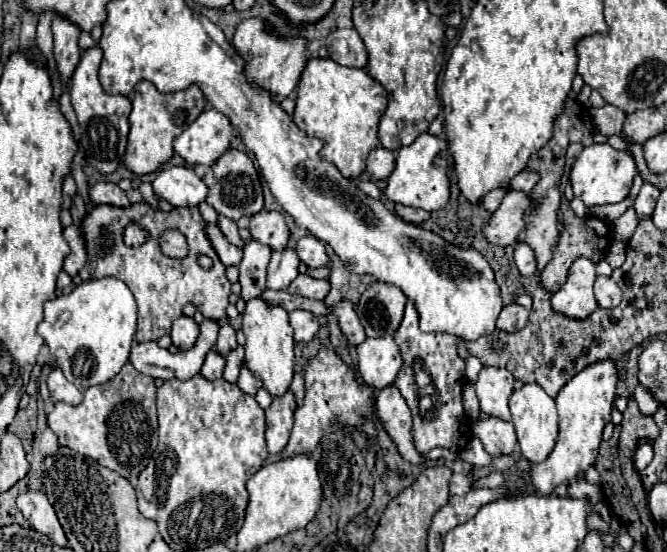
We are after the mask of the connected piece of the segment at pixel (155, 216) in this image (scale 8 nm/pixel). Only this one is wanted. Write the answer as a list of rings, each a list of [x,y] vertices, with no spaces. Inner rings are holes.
[[[132,204],[130,208],[116,208],[116,206],[94,206],[82,220],[80,232],[84,236],[88,262],[84,266],[84,272],[80,276],[86,278],[104,278],[114,276],[122,280],[130,292],[136,298],[138,308],[137,332],[135,339],[138,342],[152,342],[160,340],[170,332],[172,320],[182,316],[182,308],[190,302],[196,306],[196,310],[206,318],[214,322],[226,322],[226,306],[228,298],[232,294],[230,282],[224,274],[224,266],[220,264],[216,252],[208,244],[208,238],[202,232],[204,220],[198,212],[198,208],[178,208],[172,212],[156,212],[150,204]],[[136,222],[140,228],[148,232],[148,240],[142,246],[126,246],[124,244],[124,230],[128,224]],[[166,228],[178,228],[184,232],[190,252],[182,260],[172,260],[162,256],[158,248],[158,238],[162,230]],[[198,256],[212,258],[214,266],[210,270],[200,268]]]

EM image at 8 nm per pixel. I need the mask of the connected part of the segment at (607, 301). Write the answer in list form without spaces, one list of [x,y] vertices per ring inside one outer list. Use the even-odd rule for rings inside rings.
[[[598,276],[594,282],[594,294],[600,308],[614,308],[622,302],[622,290],[612,278]]]

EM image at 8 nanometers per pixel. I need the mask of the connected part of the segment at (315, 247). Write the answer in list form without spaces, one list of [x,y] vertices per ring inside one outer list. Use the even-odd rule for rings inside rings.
[[[314,236],[300,238],[296,244],[296,254],[298,254],[300,262],[304,262],[308,268],[324,268],[328,264],[324,244]]]

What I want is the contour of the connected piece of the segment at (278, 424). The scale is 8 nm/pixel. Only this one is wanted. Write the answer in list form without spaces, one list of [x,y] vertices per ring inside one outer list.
[[[288,392],[280,398],[274,398],[266,410],[266,444],[270,454],[280,454],[288,444],[290,430],[294,424],[294,394]]]

